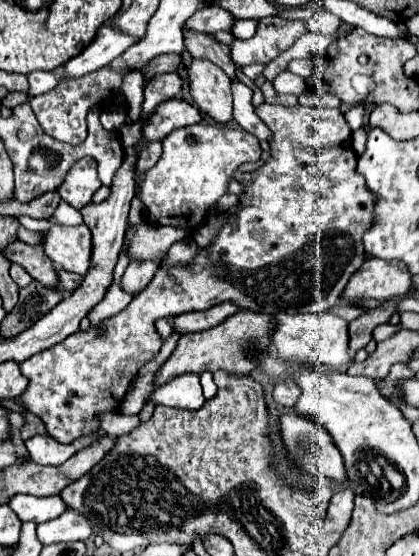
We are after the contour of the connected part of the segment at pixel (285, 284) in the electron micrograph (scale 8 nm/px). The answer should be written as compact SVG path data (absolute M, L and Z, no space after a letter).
M268 103L254 107L254 111L274 133L272 159L256 171L256 179L246 185L244 191L248 199L240 199L240 209L236 209L232 221L220 229L218 237L208 247L198 251L194 265L186 271L184 267L170 267L170 277L158 269L148 287L118 315L104 319L98 327L90 327L88 331L76 331L66 341L19 364L21 373L30 379L30 385L16 401L22 409L38 415L48 435L56 441L72 443L80 437L98 433L100 415L120 407L140 369L160 353L162 337L154 329L156 319L202 311L220 301L234 301L244 309L266 315L324 313L336 305L348 277L366 261L362 237L374 223L376 197L362 177L354 173L356 155L350 143L352 131L342 111L304 105L286 109Z

